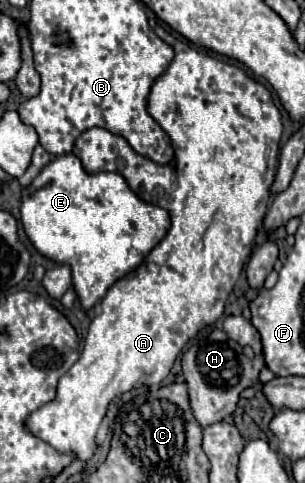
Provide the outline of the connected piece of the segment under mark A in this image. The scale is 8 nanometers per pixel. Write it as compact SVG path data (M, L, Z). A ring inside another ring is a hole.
M157 26L155 34L175 50L171 66L153 84L149 96L149 112L155 114L155 120L175 144L175 160L171 162L173 170L165 170L165 166L159 166L149 158L141 158L122 136L107 132L105 128L85 130L73 148L73 154L79 156L87 172L121 174L143 202L161 206L171 214L169 234L147 254L137 270L129 272L107 290L101 300L103 312L93 318L79 360L59 380L55 400L47 402L27 418L27 426L35 436L53 446L57 452L73 454L81 462L87 462L95 454L95 436L109 402L131 388L161 384L161 380L171 372L183 346L207 324L215 324L215 320L223 314L227 296L251 254L257 230L265 218L269 186L273 184L277 168L283 126L271 92L249 78L241 68L191 48L163 26ZM181 138L185 140L187 154L181 154Z

